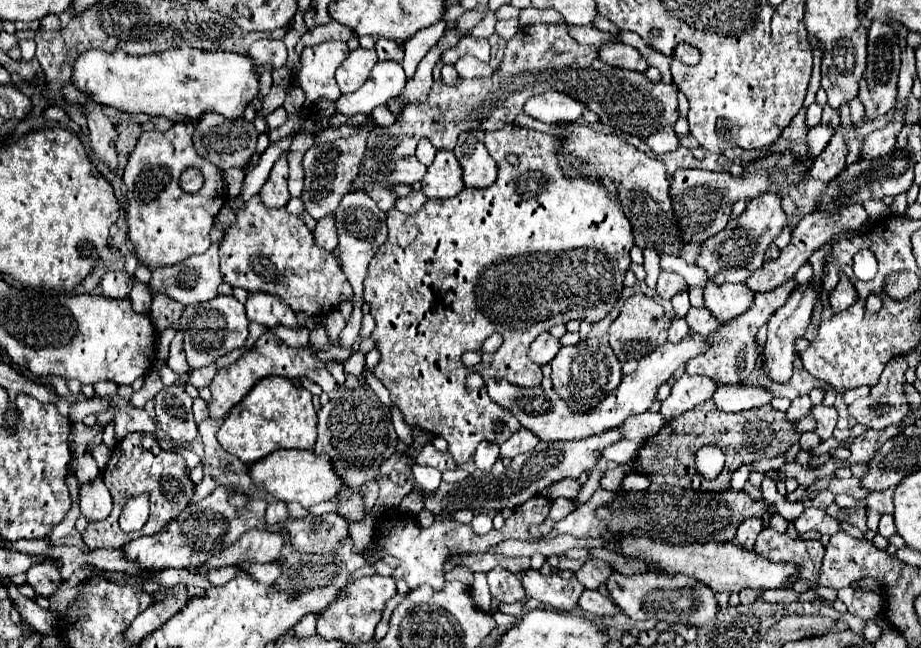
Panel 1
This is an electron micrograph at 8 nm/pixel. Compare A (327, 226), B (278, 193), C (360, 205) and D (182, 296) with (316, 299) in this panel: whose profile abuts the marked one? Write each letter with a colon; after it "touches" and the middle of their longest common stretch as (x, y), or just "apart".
A: touches (318, 245)
B: touches (268, 206)
C: touches (346, 278)
D: touches (219, 263)

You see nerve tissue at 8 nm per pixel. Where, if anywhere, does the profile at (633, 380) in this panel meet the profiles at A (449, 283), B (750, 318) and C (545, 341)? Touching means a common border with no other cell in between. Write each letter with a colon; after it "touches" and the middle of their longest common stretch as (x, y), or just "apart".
A: touches (502, 407)
B: touches (699, 352)
C: apart

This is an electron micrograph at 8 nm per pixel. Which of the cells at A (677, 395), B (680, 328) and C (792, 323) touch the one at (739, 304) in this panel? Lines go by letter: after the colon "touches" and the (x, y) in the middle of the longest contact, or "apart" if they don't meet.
A: apart
B: apart
C: apart

